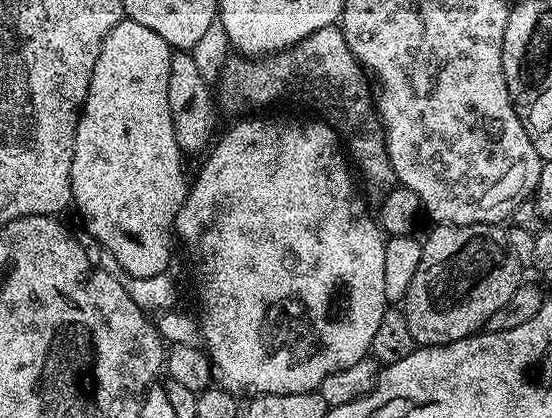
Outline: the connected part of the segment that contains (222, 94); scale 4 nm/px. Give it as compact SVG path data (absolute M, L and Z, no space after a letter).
M332 26L317 30L307 40L273 56L248 58L232 55L217 79L217 100L222 111L224 108L227 112L239 112L235 114L247 114L250 108L263 108L278 100L308 104L315 111L312 113L318 114L335 129L345 145L346 155L353 161L357 172L359 167L368 186L387 190L396 183L395 171L387 157L385 129L373 107L373 88L367 85L367 80L368 73L349 50L342 27Z

